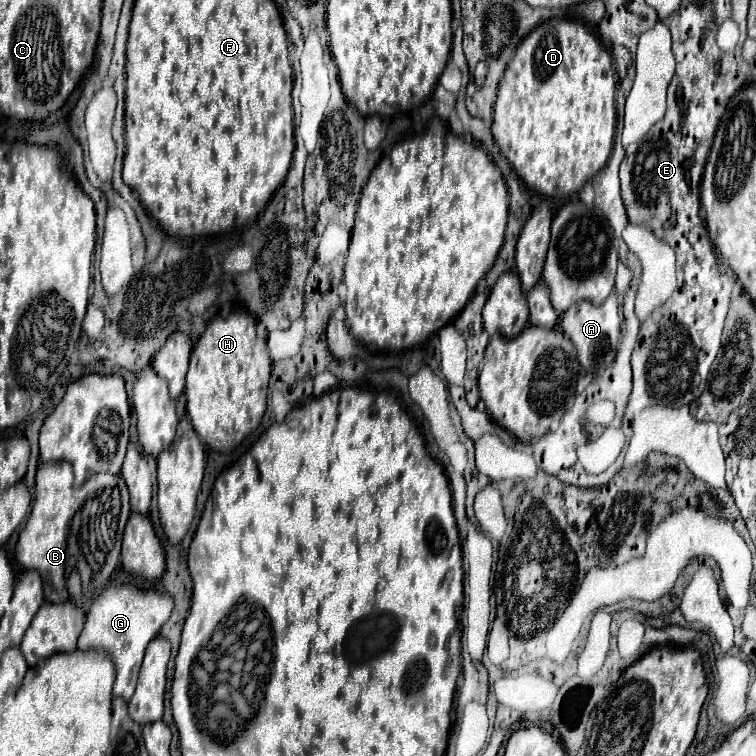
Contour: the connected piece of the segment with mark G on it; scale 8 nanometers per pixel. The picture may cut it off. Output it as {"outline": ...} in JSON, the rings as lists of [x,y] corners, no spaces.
{"outline":[[[132,584],[108,586],[92,602],[84,630],[78,640],[78,650],[104,650],[112,656],[116,668],[114,696],[128,700],[134,694],[138,670],[142,666],[144,650],[152,638],[156,638],[160,626],[170,618],[172,598],[168,594],[158,594],[152,590],[138,590]]]}

